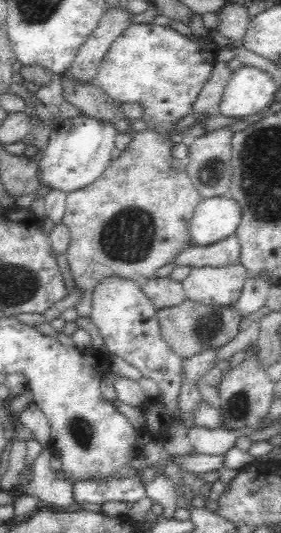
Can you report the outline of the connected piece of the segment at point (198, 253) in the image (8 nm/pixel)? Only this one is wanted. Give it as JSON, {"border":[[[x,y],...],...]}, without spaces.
{"border":[[[234,234],[212,245],[189,246],[172,262],[178,266],[213,267],[233,266],[240,264],[241,247]]]}

